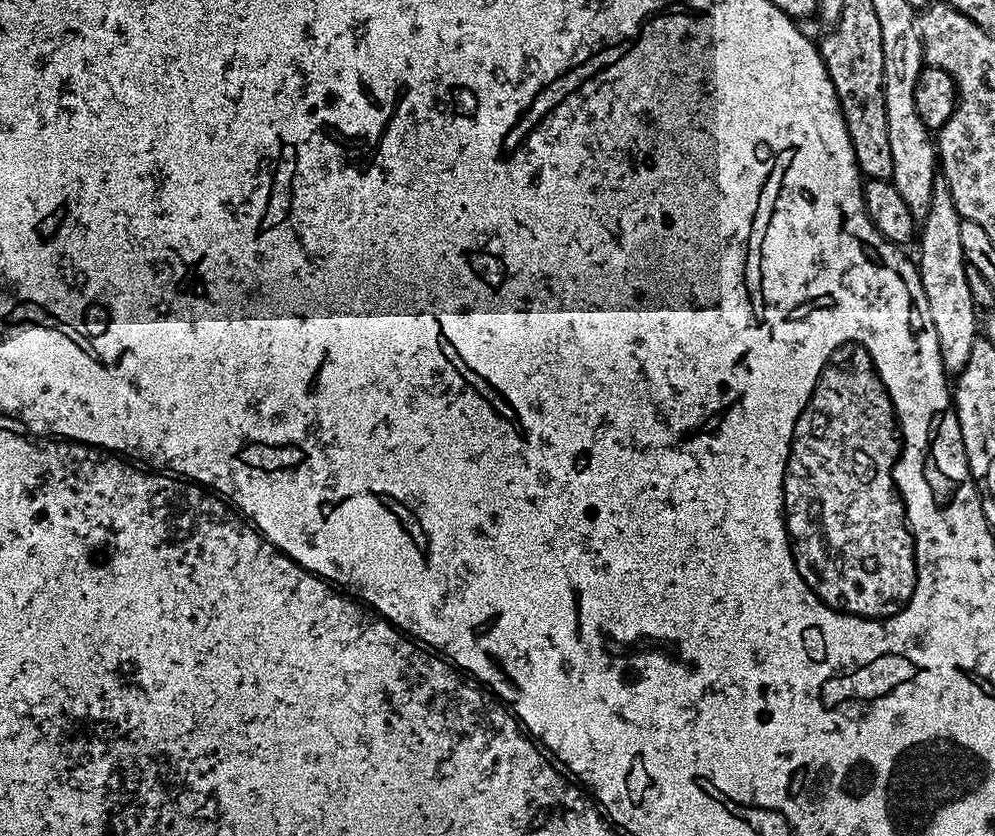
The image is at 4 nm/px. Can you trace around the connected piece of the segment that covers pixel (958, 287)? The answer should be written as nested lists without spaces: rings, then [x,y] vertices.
[[[937,178],[934,182],[934,190],[932,191],[932,197],[930,198],[930,206],[928,207],[928,215],[923,217],[922,224],[924,224],[924,230],[919,231],[918,240],[920,236],[920,260],[918,259],[918,267],[920,269],[920,281],[922,282],[922,290],[926,290],[926,306],[930,310],[930,322],[934,322],[934,330],[938,334],[938,346],[940,347],[940,353],[942,354],[942,362],[944,363],[944,371],[949,374],[958,374],[966,366],[966,362],[970,362],[970,350],[974,342],[978,338],[978,309],[974,302],[974,298],[971,297],[970,285],[966,282],[966,261],[964,259],[964,251],[962,250],[962,230],[960,229],[960,215],[958,210],[954,206],[954,198],[950,196],[950,186],[946,186],[946,182],[943,178]]]

